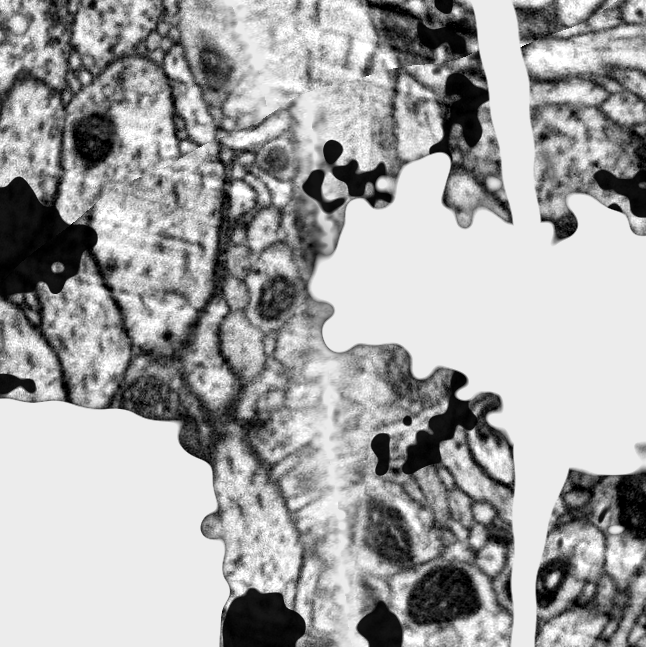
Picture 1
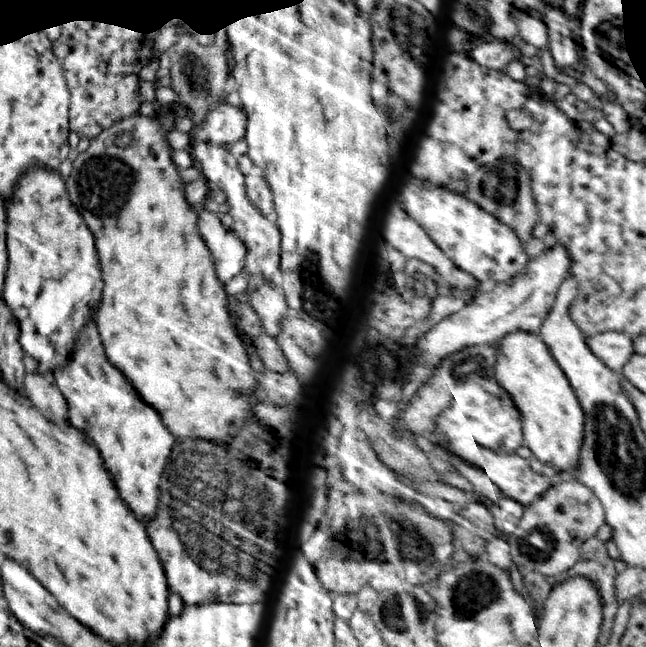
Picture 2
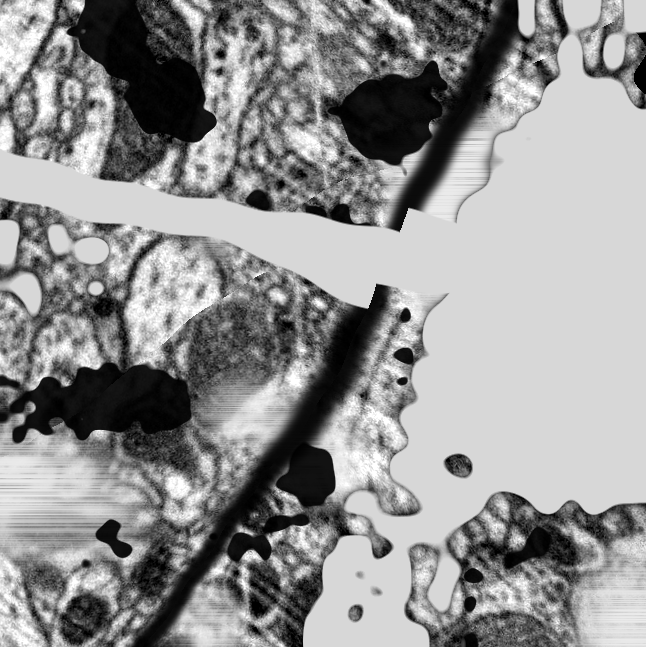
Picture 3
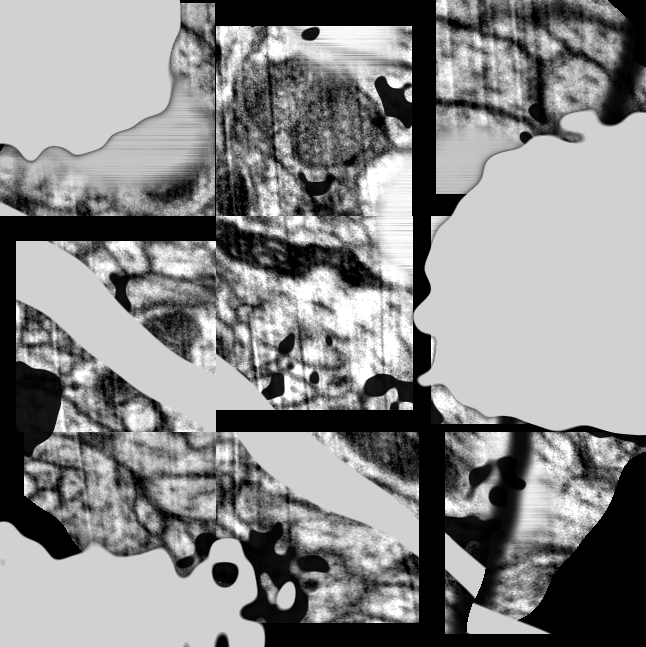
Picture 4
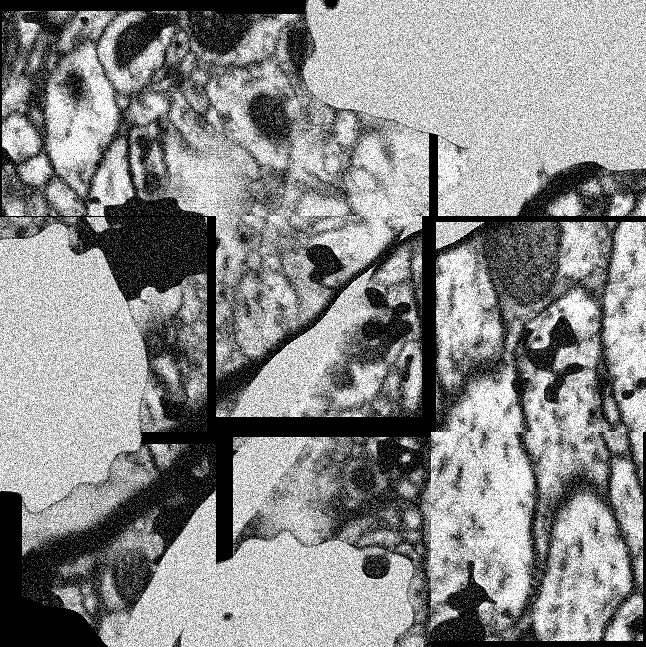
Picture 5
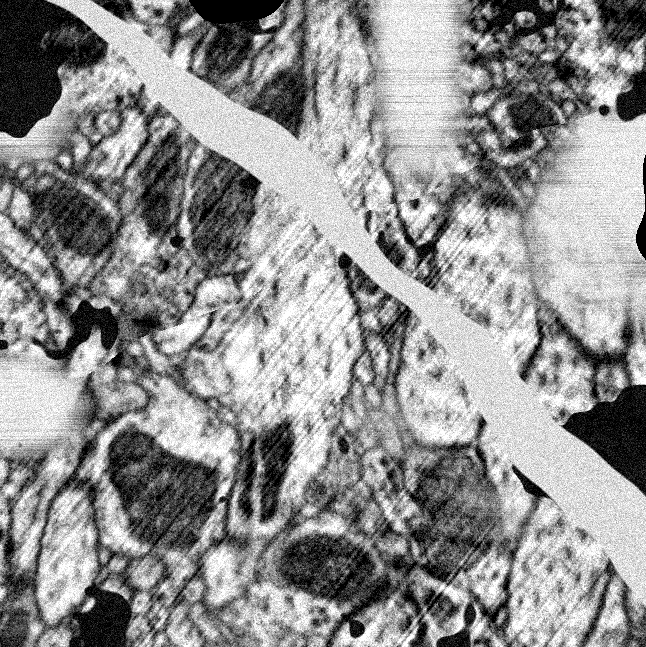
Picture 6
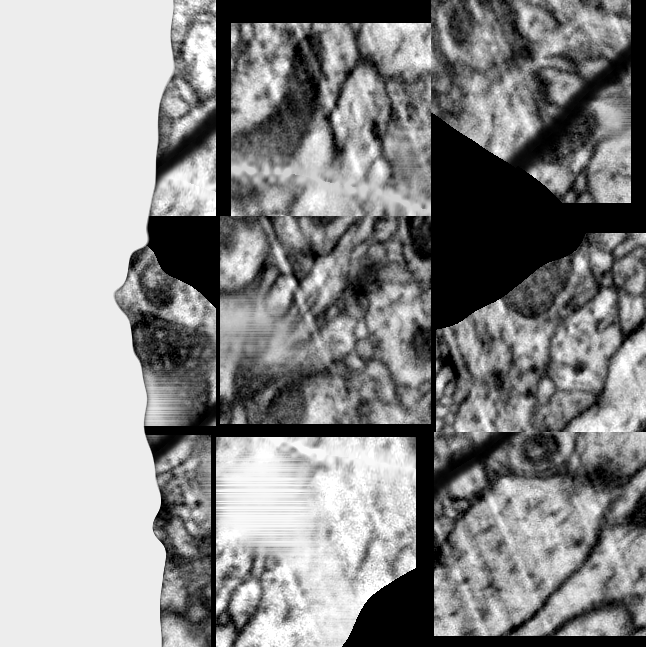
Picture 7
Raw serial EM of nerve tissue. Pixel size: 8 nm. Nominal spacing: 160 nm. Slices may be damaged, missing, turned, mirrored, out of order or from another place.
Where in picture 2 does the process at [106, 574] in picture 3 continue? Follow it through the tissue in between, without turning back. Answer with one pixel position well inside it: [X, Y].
[550, 542]

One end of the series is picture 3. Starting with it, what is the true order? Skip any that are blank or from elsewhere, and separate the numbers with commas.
3, 7, 5, 1, 2, 4, 6

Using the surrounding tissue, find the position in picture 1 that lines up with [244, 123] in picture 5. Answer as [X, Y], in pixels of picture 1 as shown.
[412, 507]

